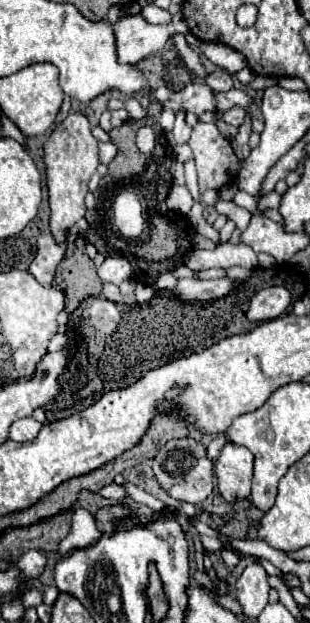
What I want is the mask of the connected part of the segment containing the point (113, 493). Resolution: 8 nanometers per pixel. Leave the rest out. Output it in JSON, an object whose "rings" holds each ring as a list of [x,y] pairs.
{"rings":[[[111,483],[111,485],[107,485],[105,489],[97,491],[97,495],[101,495],[101,497],[107,497],[107,499],[115,499],[115,501],[121,501],[121,499],[123,499],[127,493],[125,493],[125,489],[123,489],[123,487],[119,487],[119,485]]]}

